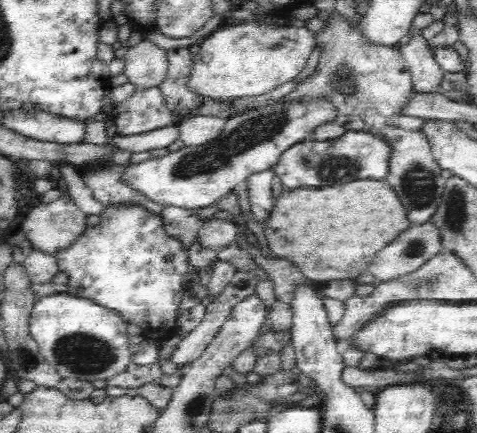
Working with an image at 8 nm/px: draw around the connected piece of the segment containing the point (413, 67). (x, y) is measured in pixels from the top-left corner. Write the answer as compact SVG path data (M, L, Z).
M413 26L408 34L411 40L401 46L400 54L405 59L407 69L412 76L414 92L431 94L442 92L441 81L445 73L435 61L427 40L421 35L421 31Z

